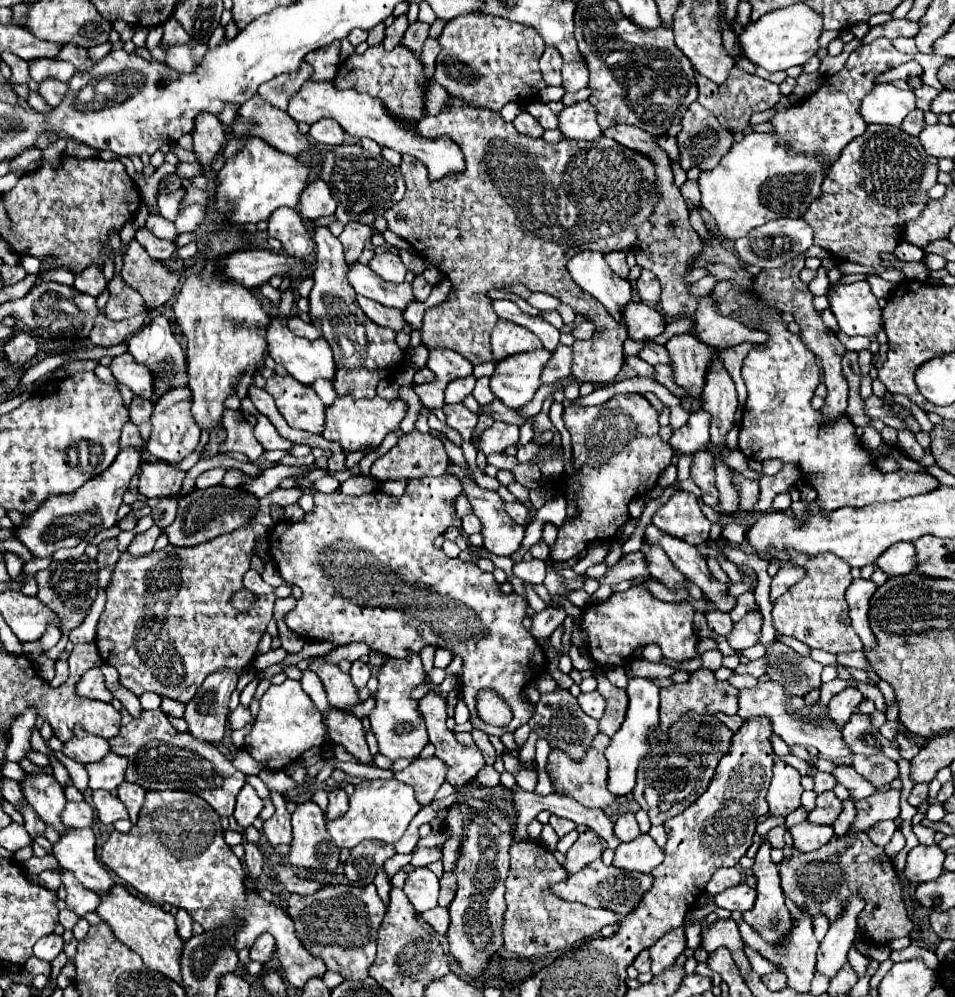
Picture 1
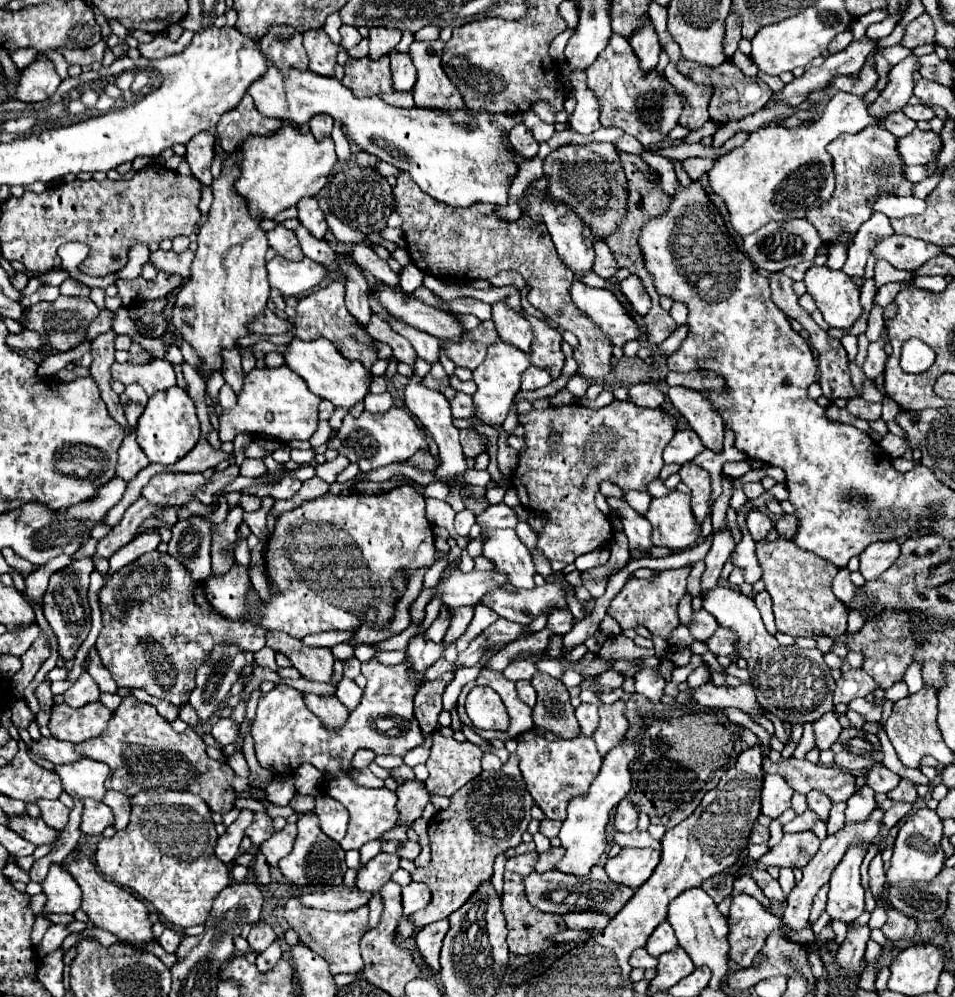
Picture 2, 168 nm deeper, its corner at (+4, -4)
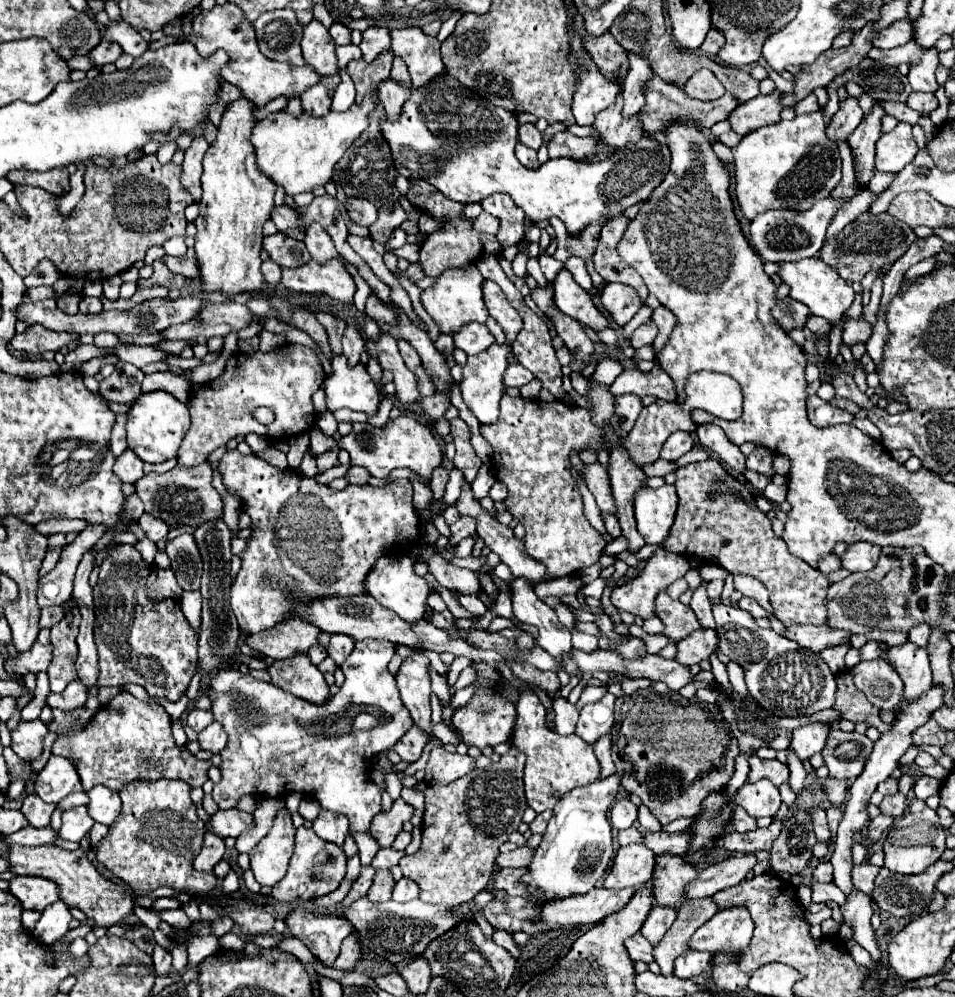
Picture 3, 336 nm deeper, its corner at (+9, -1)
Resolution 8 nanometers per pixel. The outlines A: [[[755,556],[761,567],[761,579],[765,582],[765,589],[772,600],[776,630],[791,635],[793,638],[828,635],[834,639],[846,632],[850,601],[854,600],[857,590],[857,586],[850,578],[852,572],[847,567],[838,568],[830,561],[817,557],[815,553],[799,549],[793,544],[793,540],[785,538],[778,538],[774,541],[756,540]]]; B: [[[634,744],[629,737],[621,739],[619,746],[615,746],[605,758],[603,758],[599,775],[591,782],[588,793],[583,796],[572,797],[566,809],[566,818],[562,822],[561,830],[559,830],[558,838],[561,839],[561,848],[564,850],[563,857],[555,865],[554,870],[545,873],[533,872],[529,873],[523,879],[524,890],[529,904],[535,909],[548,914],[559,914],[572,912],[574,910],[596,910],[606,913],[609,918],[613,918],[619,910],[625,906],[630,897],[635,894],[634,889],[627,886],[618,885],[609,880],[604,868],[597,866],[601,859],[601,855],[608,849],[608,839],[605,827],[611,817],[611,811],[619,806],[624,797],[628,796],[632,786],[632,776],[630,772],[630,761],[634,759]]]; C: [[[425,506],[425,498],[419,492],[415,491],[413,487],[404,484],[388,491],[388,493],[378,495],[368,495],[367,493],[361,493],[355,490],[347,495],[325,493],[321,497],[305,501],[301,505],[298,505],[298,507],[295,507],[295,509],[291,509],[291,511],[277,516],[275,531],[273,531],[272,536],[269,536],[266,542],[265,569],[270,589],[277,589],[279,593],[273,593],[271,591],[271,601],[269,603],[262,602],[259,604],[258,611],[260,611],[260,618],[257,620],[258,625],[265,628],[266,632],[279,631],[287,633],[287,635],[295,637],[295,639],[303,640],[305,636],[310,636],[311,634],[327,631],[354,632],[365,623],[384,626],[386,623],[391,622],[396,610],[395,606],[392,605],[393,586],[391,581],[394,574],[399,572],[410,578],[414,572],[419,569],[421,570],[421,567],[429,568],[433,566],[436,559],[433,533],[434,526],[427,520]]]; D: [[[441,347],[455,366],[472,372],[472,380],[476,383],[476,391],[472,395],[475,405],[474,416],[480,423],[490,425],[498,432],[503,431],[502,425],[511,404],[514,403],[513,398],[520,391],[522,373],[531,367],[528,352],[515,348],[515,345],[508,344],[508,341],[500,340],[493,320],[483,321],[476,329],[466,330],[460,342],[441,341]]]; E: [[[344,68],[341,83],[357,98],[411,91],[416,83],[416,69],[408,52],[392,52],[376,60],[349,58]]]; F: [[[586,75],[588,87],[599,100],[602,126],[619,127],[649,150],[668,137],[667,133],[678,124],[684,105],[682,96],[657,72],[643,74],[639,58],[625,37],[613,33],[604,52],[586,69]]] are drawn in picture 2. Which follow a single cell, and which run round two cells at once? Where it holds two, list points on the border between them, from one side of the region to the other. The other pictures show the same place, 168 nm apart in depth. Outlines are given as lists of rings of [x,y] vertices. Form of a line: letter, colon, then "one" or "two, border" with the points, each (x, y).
A: two, border (839, 568), (831, 581), (831, 590), (848, 607)
B: two, border (596, 866), (584, 875), (574, 875), (554, 870)
C: one
D: two, border (498, 338), (486, 349), (482, 361), (471, 371)
E: two, border (388, 55), (391, 76), (390, 84), (394, 90)
F: one

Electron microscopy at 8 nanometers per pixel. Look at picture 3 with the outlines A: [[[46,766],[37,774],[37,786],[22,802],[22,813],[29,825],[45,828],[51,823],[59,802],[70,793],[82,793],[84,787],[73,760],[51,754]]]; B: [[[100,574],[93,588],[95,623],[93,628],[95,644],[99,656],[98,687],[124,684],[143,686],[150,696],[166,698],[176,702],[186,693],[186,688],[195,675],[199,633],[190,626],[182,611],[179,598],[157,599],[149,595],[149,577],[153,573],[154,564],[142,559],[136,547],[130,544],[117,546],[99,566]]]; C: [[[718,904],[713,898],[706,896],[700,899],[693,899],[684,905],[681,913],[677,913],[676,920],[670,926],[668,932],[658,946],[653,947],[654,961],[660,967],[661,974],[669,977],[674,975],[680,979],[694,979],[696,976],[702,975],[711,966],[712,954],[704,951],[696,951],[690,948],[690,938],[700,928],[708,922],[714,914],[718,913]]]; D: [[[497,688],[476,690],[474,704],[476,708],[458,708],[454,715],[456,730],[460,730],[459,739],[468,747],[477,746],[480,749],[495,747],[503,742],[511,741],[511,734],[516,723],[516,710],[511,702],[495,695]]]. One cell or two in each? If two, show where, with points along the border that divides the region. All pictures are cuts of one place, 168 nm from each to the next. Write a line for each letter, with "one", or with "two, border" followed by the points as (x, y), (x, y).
A: two, border (35, 790), (44, 800), (56, 805)
B: one
C: two, border (690, 948), (673, 962), (673, 974)
D: one

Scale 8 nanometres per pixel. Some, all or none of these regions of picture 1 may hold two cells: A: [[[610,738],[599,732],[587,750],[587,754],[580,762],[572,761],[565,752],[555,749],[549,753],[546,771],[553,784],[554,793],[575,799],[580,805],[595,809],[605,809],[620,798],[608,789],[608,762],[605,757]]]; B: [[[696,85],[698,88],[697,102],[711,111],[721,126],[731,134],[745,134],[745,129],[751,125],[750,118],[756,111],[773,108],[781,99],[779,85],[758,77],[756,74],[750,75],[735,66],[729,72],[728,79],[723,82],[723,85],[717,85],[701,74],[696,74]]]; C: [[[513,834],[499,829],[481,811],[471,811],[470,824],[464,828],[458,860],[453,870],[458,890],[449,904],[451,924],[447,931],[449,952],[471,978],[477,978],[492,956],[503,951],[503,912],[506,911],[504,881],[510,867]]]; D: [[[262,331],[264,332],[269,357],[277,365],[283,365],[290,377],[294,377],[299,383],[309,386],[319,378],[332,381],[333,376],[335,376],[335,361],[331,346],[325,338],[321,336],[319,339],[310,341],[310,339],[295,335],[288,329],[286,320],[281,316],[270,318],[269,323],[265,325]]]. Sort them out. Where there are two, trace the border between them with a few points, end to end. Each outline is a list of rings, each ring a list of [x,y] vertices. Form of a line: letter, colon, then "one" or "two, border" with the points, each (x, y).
A: one
B: one
C: one
D: one

